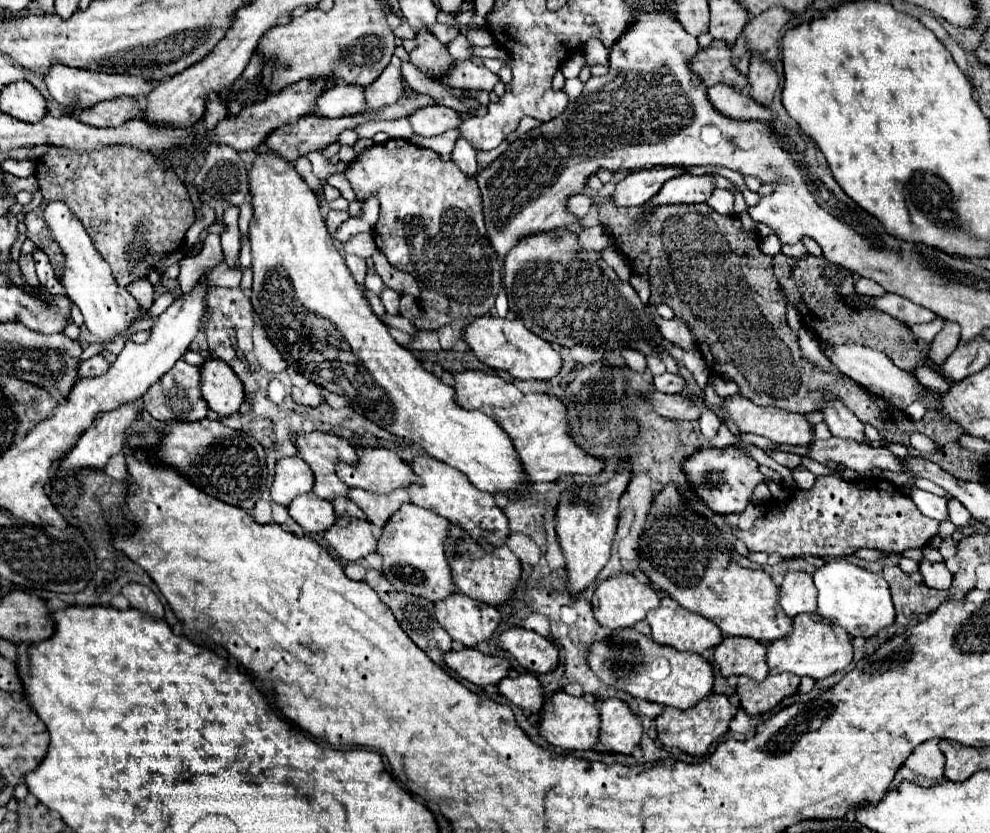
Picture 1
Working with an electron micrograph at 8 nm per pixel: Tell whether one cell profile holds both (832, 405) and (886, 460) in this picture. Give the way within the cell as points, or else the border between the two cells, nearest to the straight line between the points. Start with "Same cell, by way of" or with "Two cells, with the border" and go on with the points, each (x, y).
Two cells, with the border (833, 436), (839, 437), (840, 439), (847, 439), (850, 441), (857, 441), (858, 443), (867, 444)

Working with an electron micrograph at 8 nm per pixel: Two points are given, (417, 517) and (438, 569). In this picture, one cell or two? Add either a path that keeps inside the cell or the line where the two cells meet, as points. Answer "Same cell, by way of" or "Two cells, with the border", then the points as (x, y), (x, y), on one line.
Same cell, by way of (432, 542)

